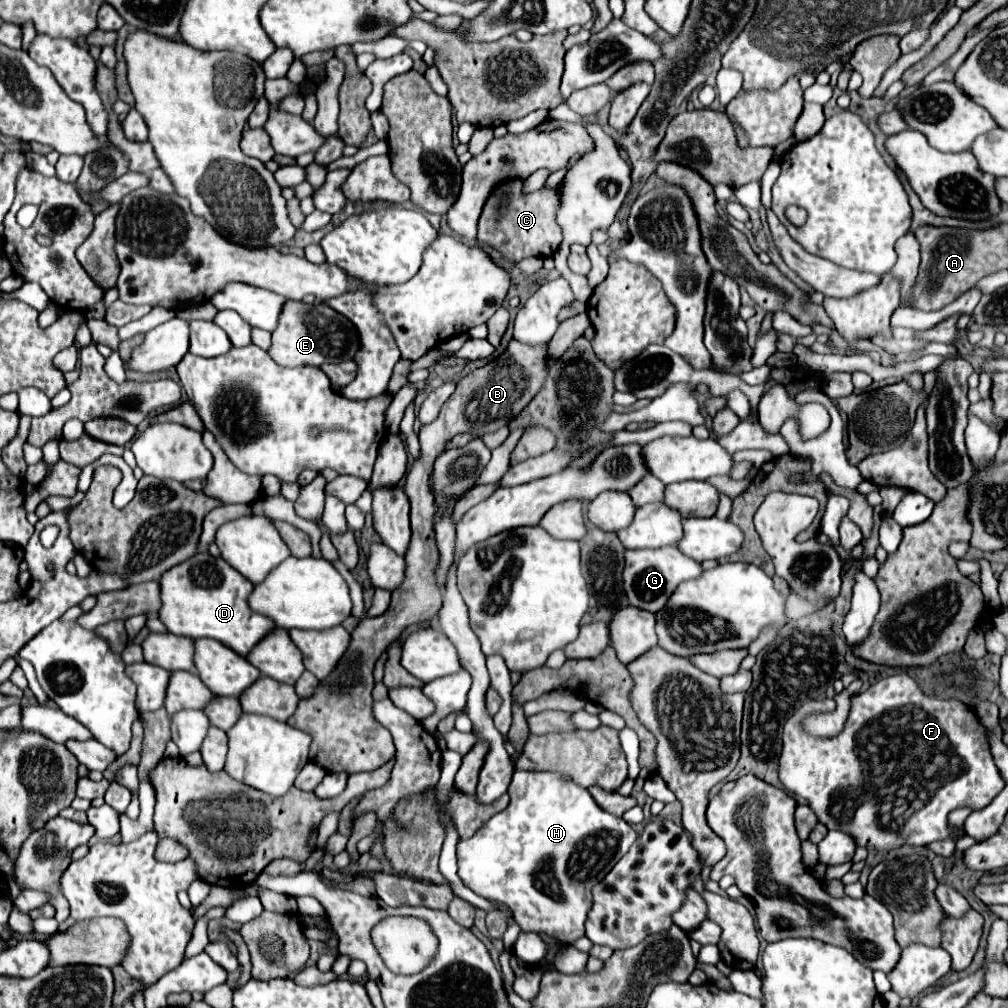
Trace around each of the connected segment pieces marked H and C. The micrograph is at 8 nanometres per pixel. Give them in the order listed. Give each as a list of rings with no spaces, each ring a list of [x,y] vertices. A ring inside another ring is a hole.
[[[515,770],[509,786],[509,796],[511,802],[503,812],[489,818],[473,838],[457,842],[459,876],[463,884],[475,894],[507,904],[513,910],[513,918],[519,924],[521,932],[545,932],[563,944],[571,944],[585,934],[583,924],[591,908],[591,886],[609,874],[613,864],[627,854],[639,836],[623,818],[599,808],[599,804],[585,788],[573,780],[567,780],[561,772]],[[541,862],[553,864],[555,878],[561,886],[561,900],[553,900],[535,888],[535,872]]]
[[[523,178],[501,180],[489,194],[481,218],[477,242],[495,248],[509,262],[519,262],[529,256],[553,256],[563,240],[563,230],[557,224],[557,210],[561,208],[561,184],[539,192],[525,194]]]

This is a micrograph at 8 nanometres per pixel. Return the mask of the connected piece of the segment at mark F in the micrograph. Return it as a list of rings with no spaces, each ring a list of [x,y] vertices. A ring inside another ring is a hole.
[[[907,674],[887,676],[865,692],[855,694],[845,730],[837,736],[817,738],[805,732],[803,720],[807,716],[833,710],[835,700],[811,700],[787,720],[783,730],[783,752],[779,758],[779,780],[789,792],[805,798],[827,828],[849,832],[861,846],[877,850],[891,850],[901,844],[929,846],[951,834],[947,822],[951,810],[959,806],[969,806],[973,810],[985,808],[1005,786],[1005,780],[993,762],[989,732],[977,720],[975,710],[959,700],[925,696]]]

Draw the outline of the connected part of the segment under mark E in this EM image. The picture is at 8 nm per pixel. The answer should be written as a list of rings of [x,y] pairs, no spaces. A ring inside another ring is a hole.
[[[287,302],[285,312],[277,330],[273,332],[273,344],[269,348],[271,358],[281,366],[321,366],[327,362],[353,360],[361,348],[361,338],[357,328],[339,312],[327,304],[307,306],[303,302]]]

